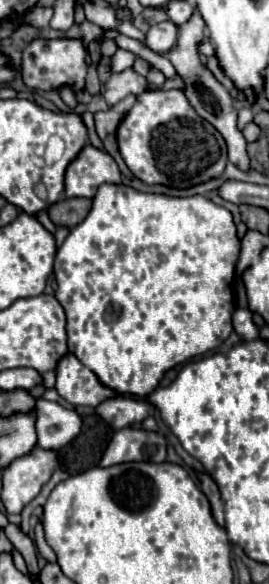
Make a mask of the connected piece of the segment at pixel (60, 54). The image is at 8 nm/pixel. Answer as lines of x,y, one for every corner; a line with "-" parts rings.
36,39
22,53
22,77
32,89
50,91
70,85
74,91
84,89
86,49
78,39

